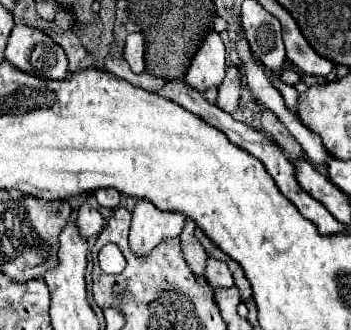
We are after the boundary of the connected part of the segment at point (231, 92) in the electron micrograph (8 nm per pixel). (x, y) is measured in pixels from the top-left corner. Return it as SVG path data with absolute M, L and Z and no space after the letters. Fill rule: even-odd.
M229 67L223 83L219 85L217 107L221 107L227 113L233 113L237 109L239 95L241 95L241 73L237 67Z

